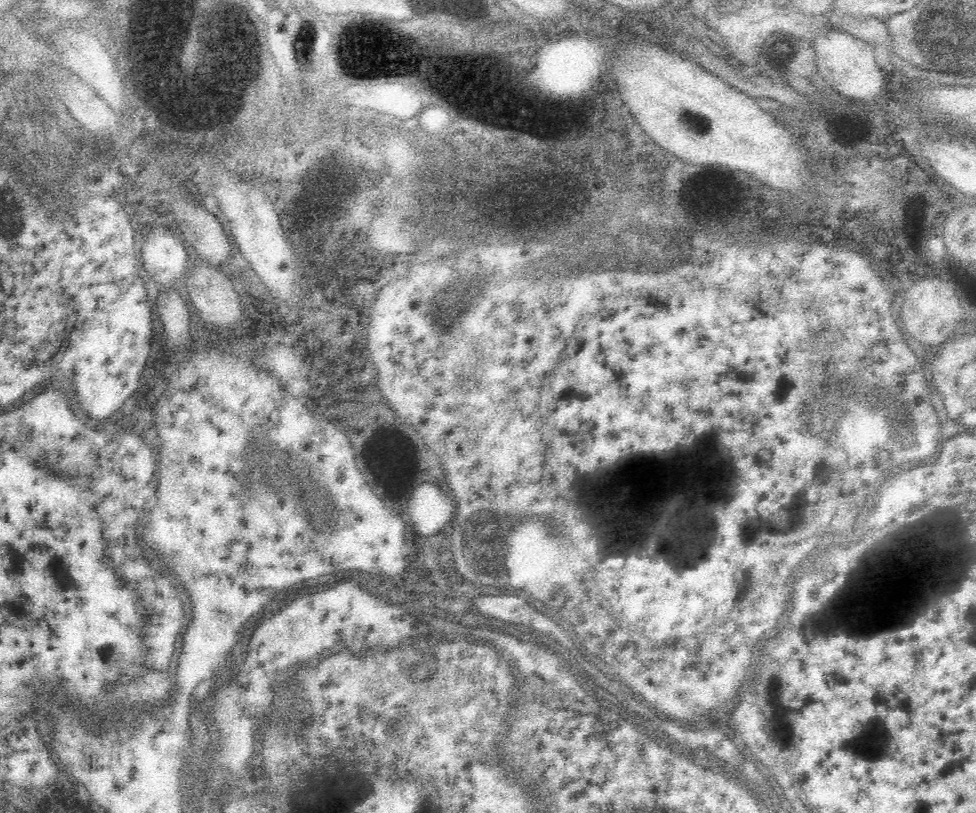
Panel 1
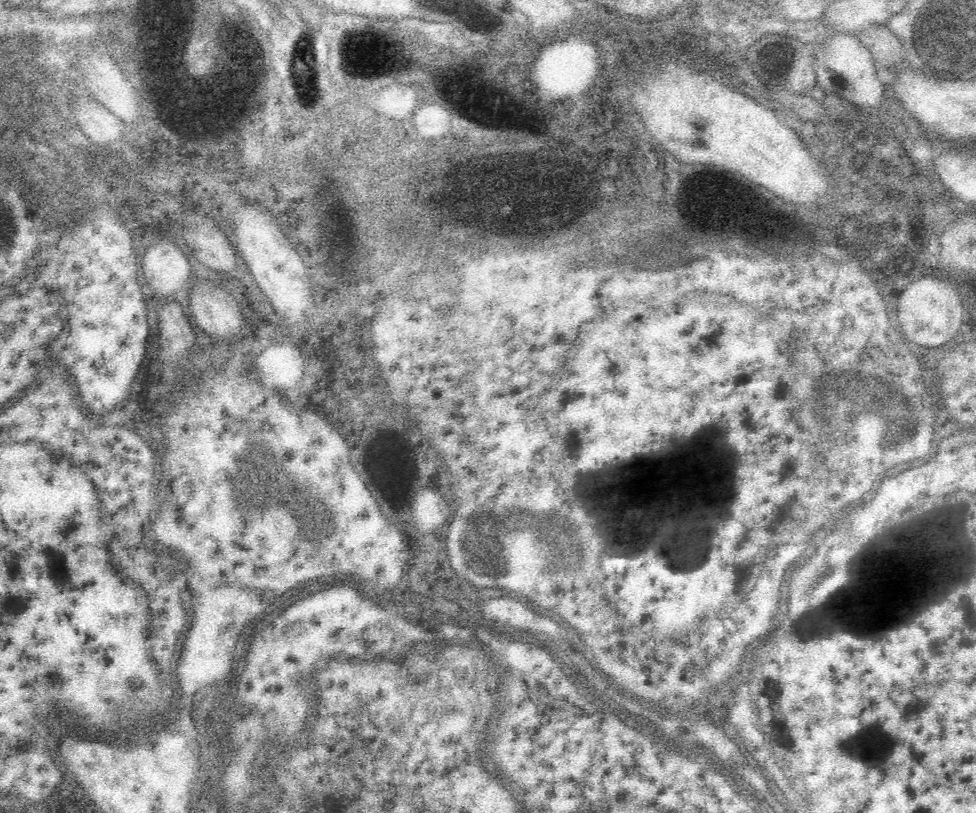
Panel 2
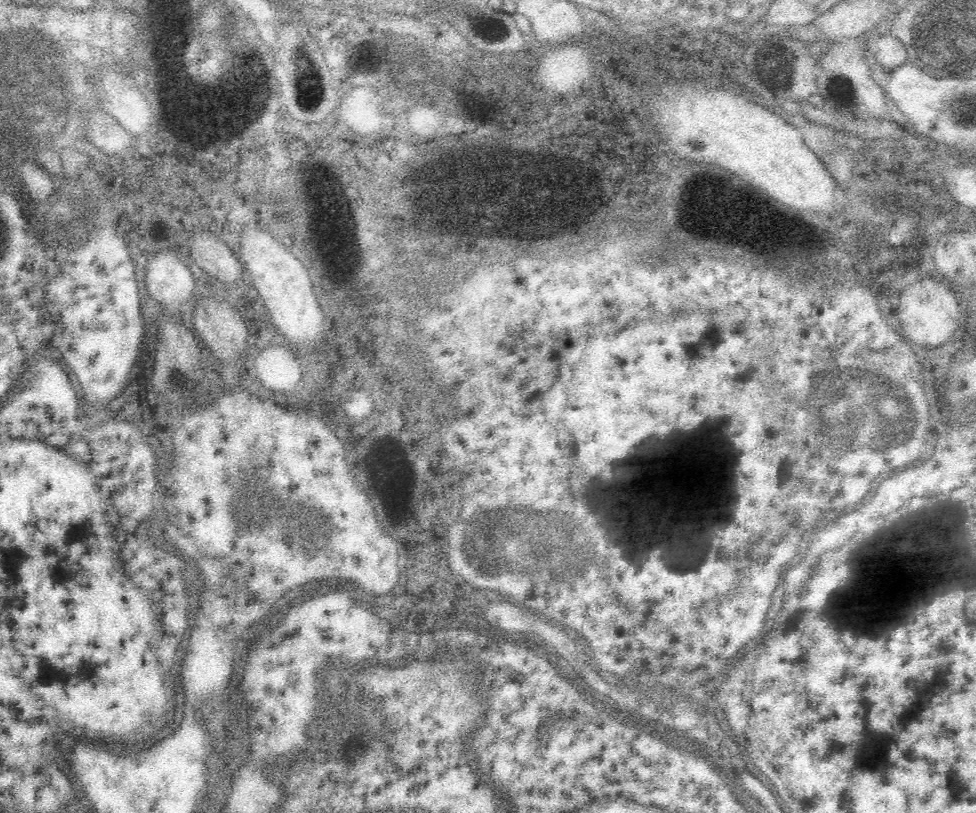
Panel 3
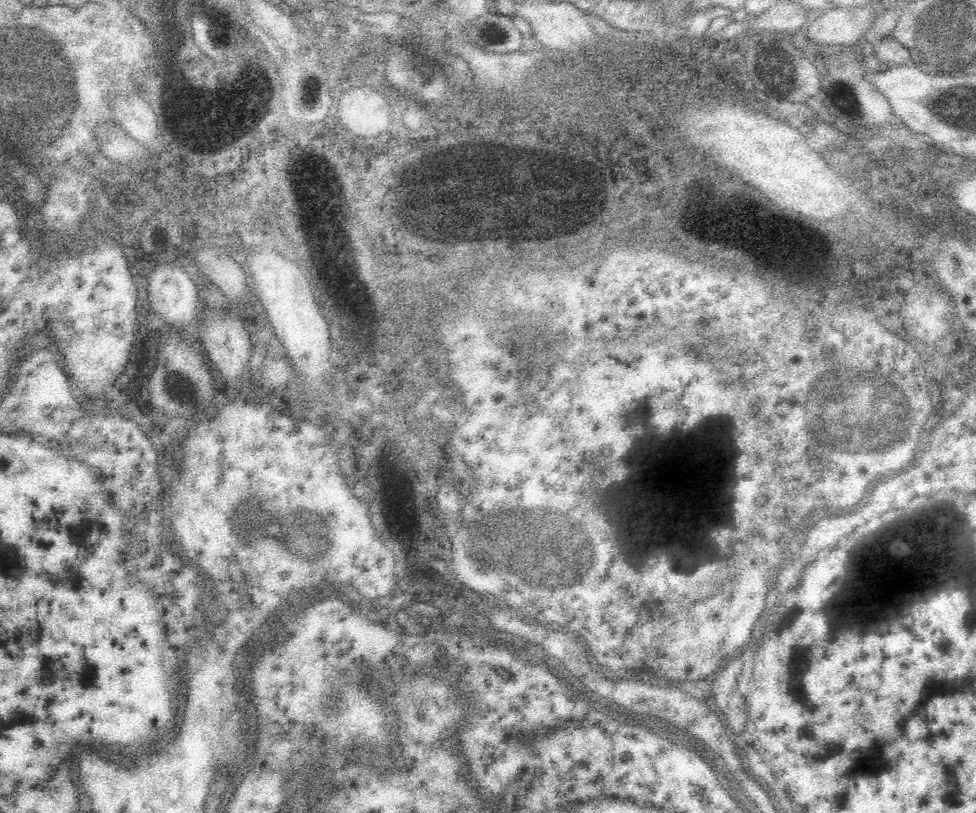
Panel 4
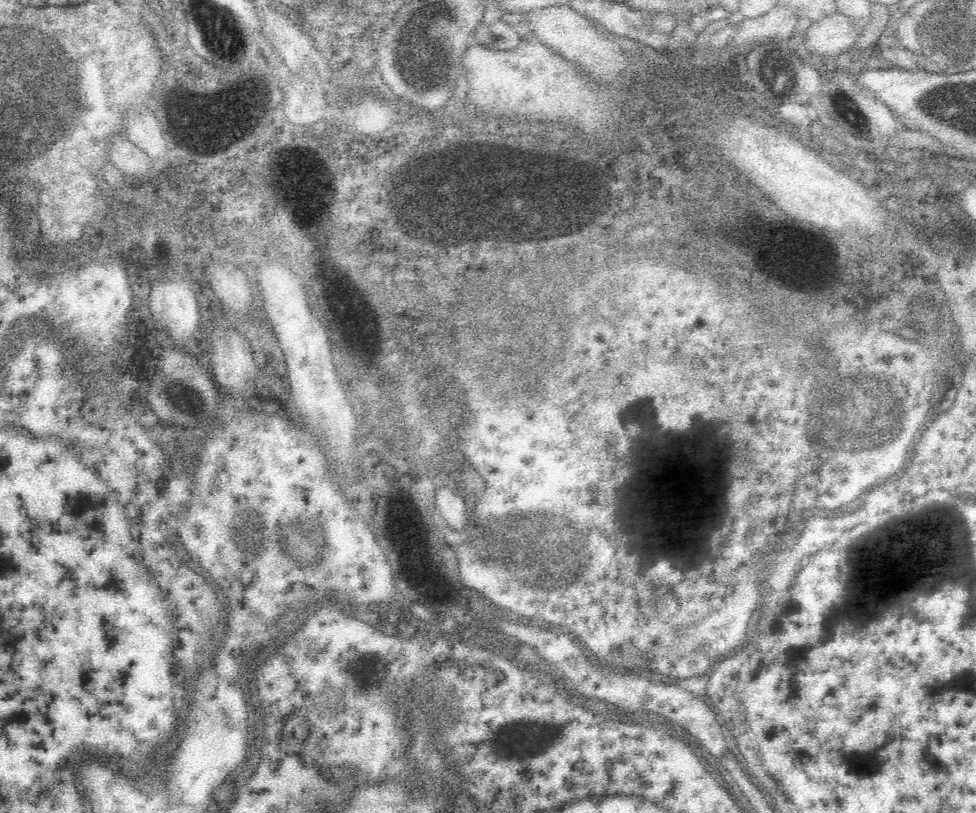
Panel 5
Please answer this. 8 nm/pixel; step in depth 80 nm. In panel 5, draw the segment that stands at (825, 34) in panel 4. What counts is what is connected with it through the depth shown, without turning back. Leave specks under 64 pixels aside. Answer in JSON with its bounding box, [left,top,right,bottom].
[804,14,860,56]

